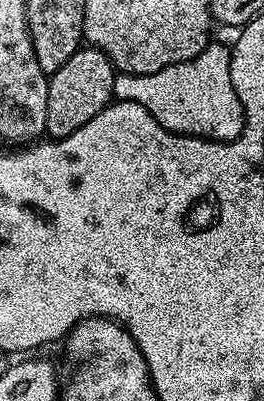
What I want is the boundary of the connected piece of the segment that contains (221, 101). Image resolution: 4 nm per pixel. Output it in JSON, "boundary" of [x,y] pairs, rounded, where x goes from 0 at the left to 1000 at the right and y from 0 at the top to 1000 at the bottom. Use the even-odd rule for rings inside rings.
{"boundary":[[[807,102],[750,140],[701,155],[644,160],[580,185],[462,185],[443,182],[432,200],[432,237],[451,252],[538,259],[553,279],[614,319],[663,334],[712,334],[723,344],[780,344],[795,354],[883,354],[909,342],[924,317],[924,264],[886,229],[886,209],[871,190],[875,122],[860,112]]]}

